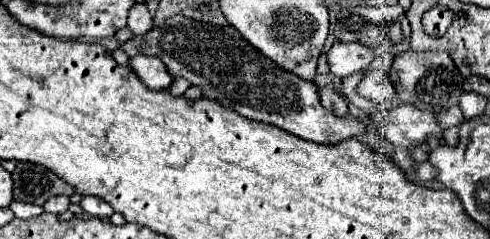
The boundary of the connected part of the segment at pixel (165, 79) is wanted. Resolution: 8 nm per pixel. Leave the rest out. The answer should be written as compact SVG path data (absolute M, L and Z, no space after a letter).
M136 55L130 57L130 67L138 73L138 77L156 91L168 89L172 83L172 77L166 69L166 65L158 57L148 57L148 55Z

